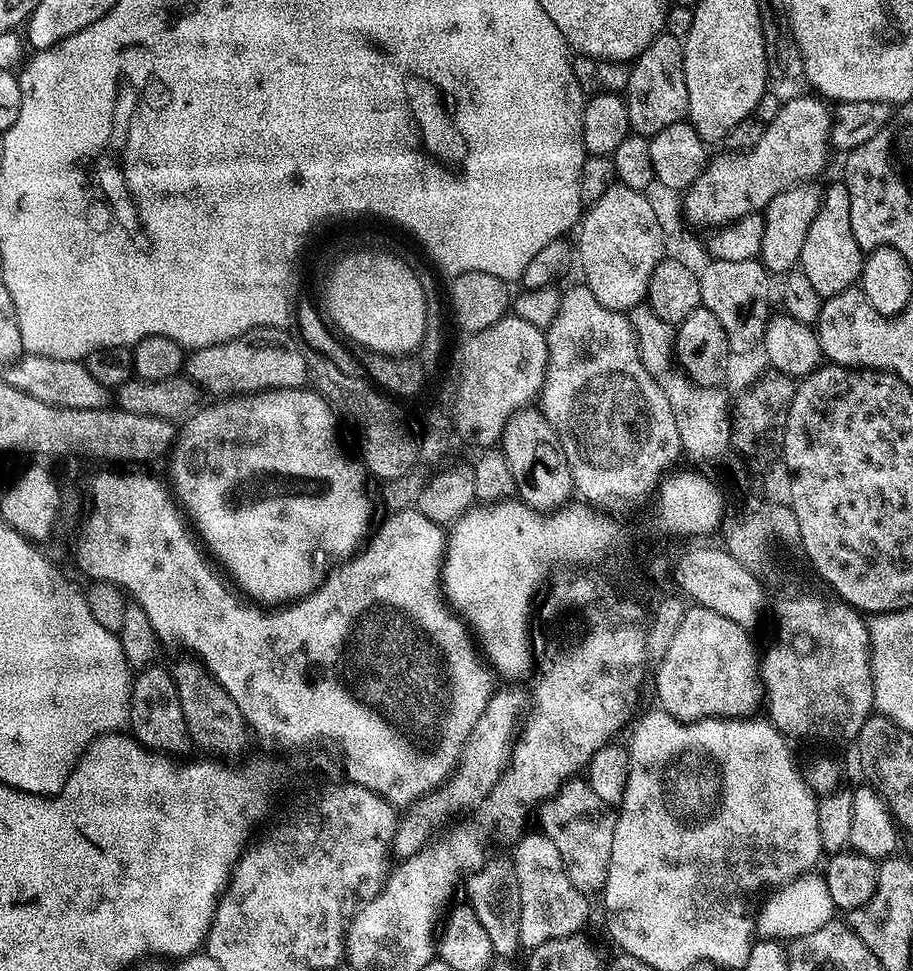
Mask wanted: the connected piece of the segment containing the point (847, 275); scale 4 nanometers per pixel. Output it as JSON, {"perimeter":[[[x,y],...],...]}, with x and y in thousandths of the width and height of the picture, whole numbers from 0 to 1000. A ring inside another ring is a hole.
{"perimeter":[[[922,187],[904,193],[896,220],[892,220],[892,229],[887,229],[887,237],[883,237],[883,249],[878,249],[875,279],[887,286],[887,295],[892,295],[899,307],[906,307],[934,296],[941,289],[946,265],[947,261],[940,253],[935,236],[931,233],[931,196],[927,196]]]}

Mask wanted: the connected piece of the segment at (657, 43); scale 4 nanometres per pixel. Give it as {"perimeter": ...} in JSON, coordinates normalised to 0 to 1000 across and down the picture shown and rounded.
{"perimeter":[[[724,35],[716,39],[716,43],[712,43],[712,47],[708,47],[708,51],[703,51],[703,56],[698,58],[694,65],[691,67],[688,76],[688,90],[683,99],[683,107],[688,110],[688,130],[689,133],[698,140],[713,142],[716,138],[721,138],[721,134],[729,134],[729,130],[738,130],[746,127],[754,118],[754,98],[751,97],[751,76],[749,75],[749,46],[743,39]]]}

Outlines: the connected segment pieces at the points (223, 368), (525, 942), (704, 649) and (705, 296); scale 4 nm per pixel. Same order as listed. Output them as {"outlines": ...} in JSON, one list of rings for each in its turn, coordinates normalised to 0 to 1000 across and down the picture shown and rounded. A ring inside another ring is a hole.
{"outlines":[[[[276,338],[261,348],[214,359],[205,368],[204,386],[225,405],[238,404],[241,410],[295,400],[334,399],[340,391],[337,368],[325,347],[317,342],[311,338]]],[[[579,856],[564,866],[560,897],[567,904],[567,921],[572,925],[572,950],[570,951],[570,975],[582,978],[607,966],[632,963],[644,947],[645,924],[631,916],[629,908],[616,892],[616,880],[604,863],[595,856]]],[[[755,625],[734,660],[729,678],[717,685],[719,717],[725,732],[748,744],[823,738],[837,721],[837,706],[832,699],[834,677],[830,671],[828,676],[828,663],[819,655],[820,648],[782,632],[782,628]]],[[[783,266],[766,277],[767,312],[791,332],[791,340],[795,340],[795,352],[801,365],[827,363],[834,357],[837,340],[843,329],[841,321],[841,287],[843,281],[831,267],[817,270],[795,270]]]]}

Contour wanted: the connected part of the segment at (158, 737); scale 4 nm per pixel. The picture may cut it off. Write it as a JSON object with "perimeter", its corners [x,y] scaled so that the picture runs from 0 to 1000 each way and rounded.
{"perimeter":[[[174,683],[163,684],[152,689],[145,697],[145,727],[140,731],[140,746],[143,757],[160,770],[176,777],[197,777],[202,769],[207,769],[208,759],[204,739],[195,719],[188,693]]]}

